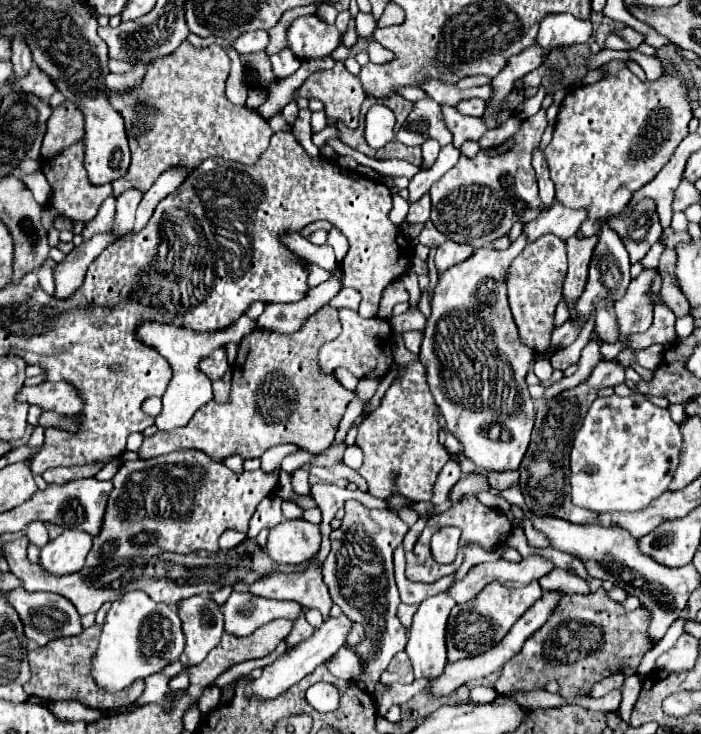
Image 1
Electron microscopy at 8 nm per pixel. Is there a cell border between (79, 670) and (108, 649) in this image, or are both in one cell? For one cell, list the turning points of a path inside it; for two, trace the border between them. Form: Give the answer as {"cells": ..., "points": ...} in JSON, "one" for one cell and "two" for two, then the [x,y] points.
{"cells":"two","points":[[102,626],[99,645],[91,660],[90,673],[95,684],[101,690],[108,693],[118,692]]}

